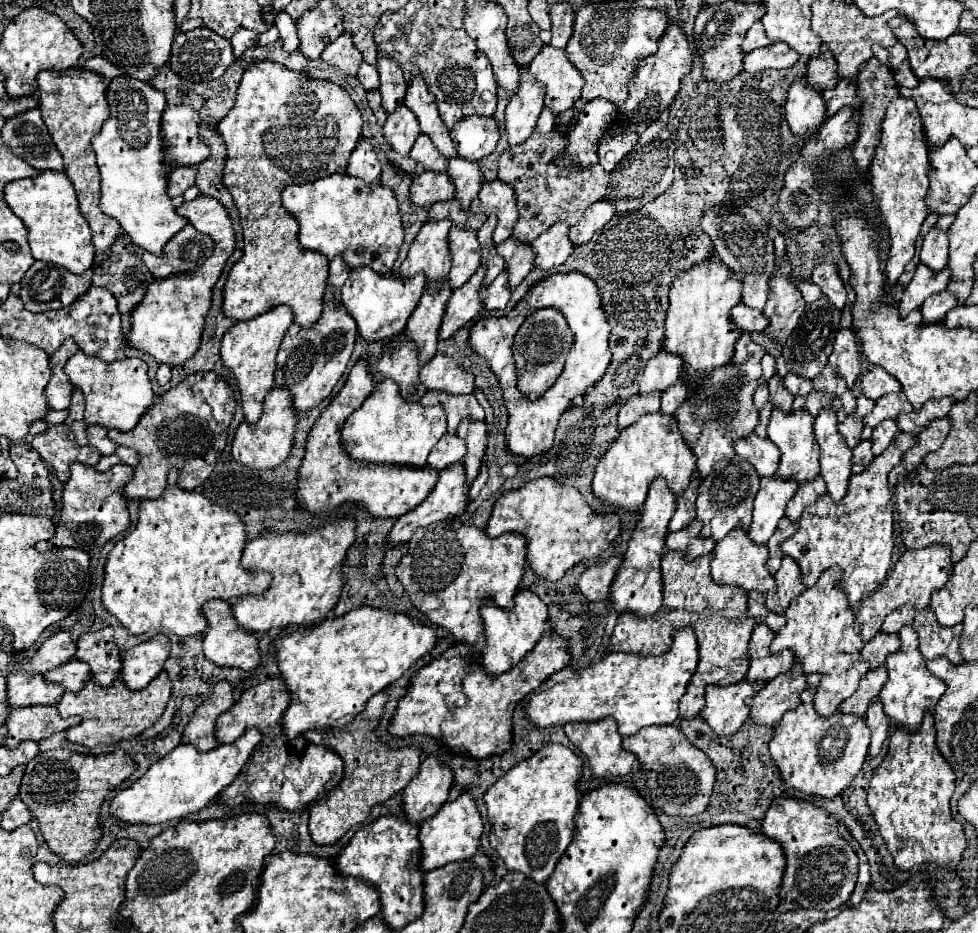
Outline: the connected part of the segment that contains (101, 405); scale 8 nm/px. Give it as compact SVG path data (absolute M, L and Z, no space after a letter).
M77 352L69 358L65 374L71 384L85 394L85 422L101 424L105 428L119 428L129 432L137 426L141 416L155 404L155 392L151 388L151 378L147 374L147 364L139 358L123 358L115 362L103 362L85 352Z

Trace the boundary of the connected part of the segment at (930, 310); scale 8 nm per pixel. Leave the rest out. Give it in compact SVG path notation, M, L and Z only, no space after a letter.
M939 292L935 296L929 296L923 306L921 306L921 312L923 312L923 318L925 318L925 324L931 324L935 320L943 320L945 314L957 306L957 298L953 292Z

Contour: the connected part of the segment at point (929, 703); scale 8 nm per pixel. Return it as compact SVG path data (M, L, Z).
M905 624L899 632L899 638L901 638L901 648L895 652L895 654L889 654L885 666L887 666L887 672L889 672L889 680L885 682L885 686L881 688L881 702L883 702L883 708L885 708L885 714L895 720L897 726L901 728L907 728L907 730L917 730L925 712L927 710L933 710L933 706L937 704L937 700L943 696L943 692L947 690L947 684L933 676L927 666L925 666L925 660L919 652L919 638L917 638L917 632Z

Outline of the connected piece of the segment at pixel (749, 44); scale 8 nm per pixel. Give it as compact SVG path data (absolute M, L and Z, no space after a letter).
M755 22L755 24L751 26L751 30L747 32L747 36L745 36L743 50L745 50L745 52L753 52L753 50L757 50L757 48L771 46L771 44L773 44L773 40L767 38L763 24L761 24L761 22Z

